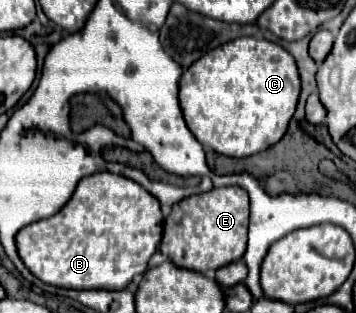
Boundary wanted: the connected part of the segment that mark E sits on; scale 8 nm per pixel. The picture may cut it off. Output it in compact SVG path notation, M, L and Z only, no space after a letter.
M240 186L212 188L210 192L184 198L172 208L170 216L166 216L160 252L170 256L176 266L208 274L208 270L218 270L244 256L248 242L248 218L250 198Z

